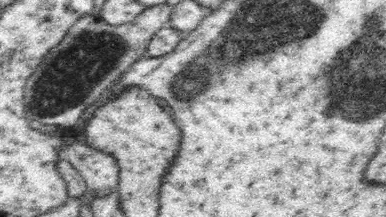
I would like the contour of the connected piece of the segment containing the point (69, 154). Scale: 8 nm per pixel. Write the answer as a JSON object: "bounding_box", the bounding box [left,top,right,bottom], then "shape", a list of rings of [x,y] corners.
{"bounding_box":[59,141,118,196],"shape":[[[76,141],[70,146],[66,146],[65,142],[59,156],[70,162],[95,196],[108,196],[118,188],[118,166],[111,154],[102,154],[88,144]]]}

